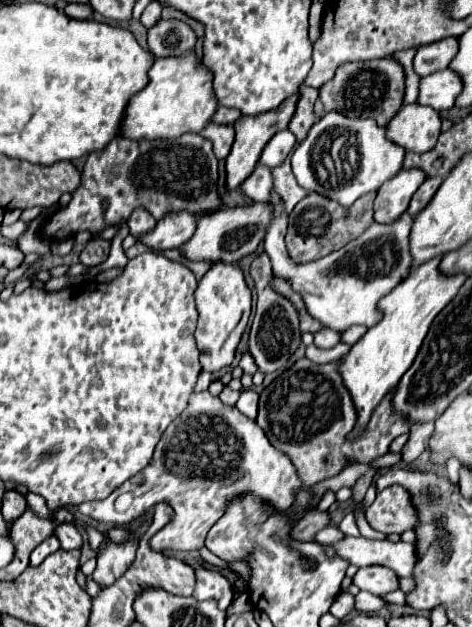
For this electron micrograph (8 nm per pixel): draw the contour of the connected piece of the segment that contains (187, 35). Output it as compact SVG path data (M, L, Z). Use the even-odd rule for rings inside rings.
M160 21L148 31L148 47L154 57L180 57L194 49L194 31L180 21Z

